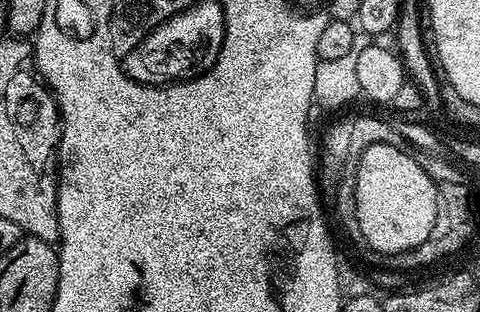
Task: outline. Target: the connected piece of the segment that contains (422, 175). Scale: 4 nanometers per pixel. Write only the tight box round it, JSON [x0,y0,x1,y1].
[357,140,440,256]

